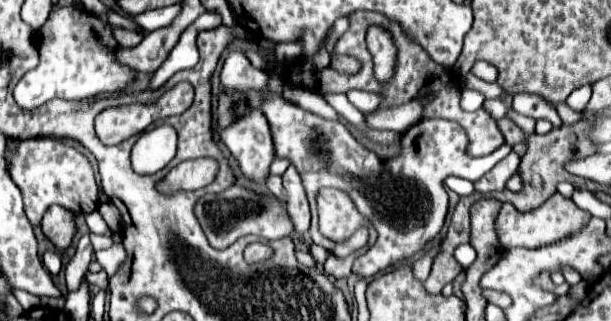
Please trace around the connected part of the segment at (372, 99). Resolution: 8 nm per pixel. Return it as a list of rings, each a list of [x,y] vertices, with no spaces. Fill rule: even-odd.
[[[360,91],[358,93],[360,97],[358,97],[358,101],[356,99],[352,99],[350,103],[354,105],[354,107],[358,107],[362,113],[372,113],[372,109],[376,109],[378,105],[380,105],[380,95],[372,95],[372,93],[366,93],[366,91]]]

